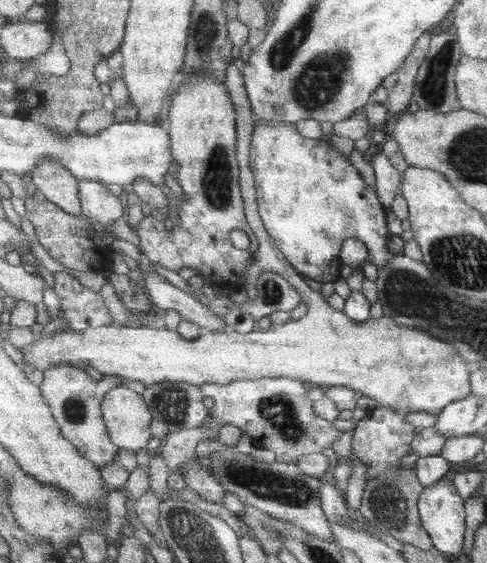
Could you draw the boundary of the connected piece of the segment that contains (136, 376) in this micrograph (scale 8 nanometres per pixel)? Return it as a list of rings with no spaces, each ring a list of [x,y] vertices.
[[[232,63],[227,70],[227,86],[233,99],[234,108],[237,110],[237,157],[241,167],[241,191],[245,199],[245,213],[250,227],[257,234],[258,253],[254,255],[254,263],[250,265],[250,276],[246,280],[246,288],[257,286],[260,272],[274,272],[278,274],[299,295],[302,304],[308,308],[305,317],[298,320],[288,320],[284,324],[273,324],[267,330],[240,333],[232,330],[215,333],[205,332],[197,339],[185,339],[178,331],[167,330],[165,327],[124,327],[114,326],[90,327],[84,332],[76,332],[69,327],[66,331],[54,334],[53,337],[36,341],[23,348],[25,359],[30,368],[48,372],[53,366],[76,366],[85,370],[91,367],[102,376],[120,376],[125,381],[139,381],[146,388],[160,382],[176,382],[180,385],[188,382],[197,386],[207,383],[228,385],[238,380],[258,380],[260,378],[288,378],[298,380],[300,383],[316,384],[319,388],[344,387],[354,390],[358,395],[368,396],[379,406],[388,407],[399,415],[406,412],[426,412],[438,414],[446,404],[462,400],[471,394],[468,386],[468,374],[471,366],[456,354],[456,349],[437,338],[430,338],[430,334],[422,334],[414,328],[402,328],[386,316],[368,318],[354,322],[342,312],[334,310],[318,292],[310,290],[282,254],[276,249],[270,236],[262,228],[262,221],[258,216],[258,193],[254,171],[251,165],[251,146],[255,131],[255,114],[245,85],[245,76]]]

